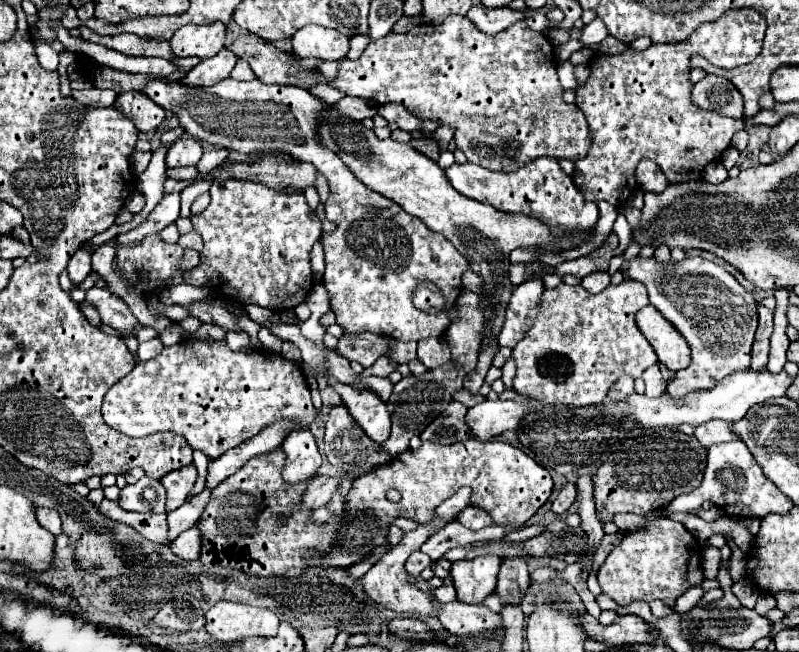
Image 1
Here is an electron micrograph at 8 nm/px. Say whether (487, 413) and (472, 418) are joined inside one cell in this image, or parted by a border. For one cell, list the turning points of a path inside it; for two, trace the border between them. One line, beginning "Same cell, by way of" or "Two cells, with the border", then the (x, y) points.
Same cell, by way of (479, 411)

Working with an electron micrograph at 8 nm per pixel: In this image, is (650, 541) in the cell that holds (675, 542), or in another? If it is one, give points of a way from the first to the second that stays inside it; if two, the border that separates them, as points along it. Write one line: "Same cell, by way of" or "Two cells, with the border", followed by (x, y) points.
Same cell, by way of (662, 537)

